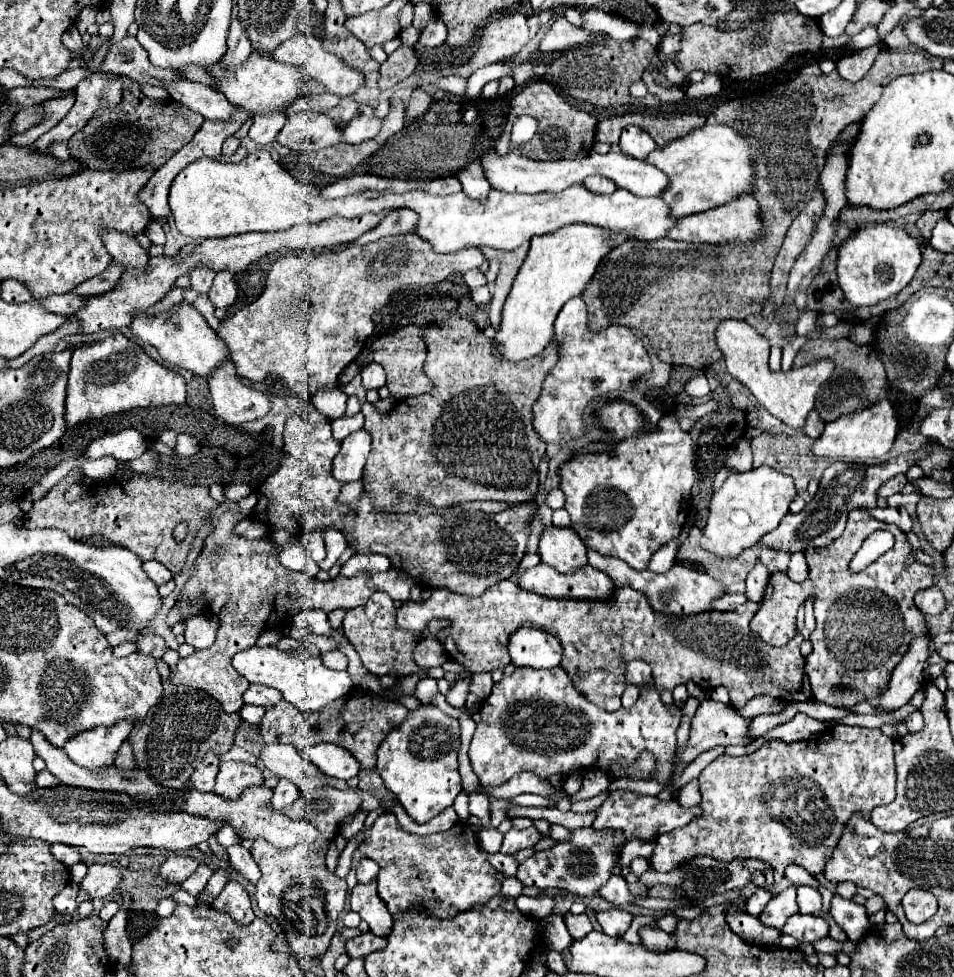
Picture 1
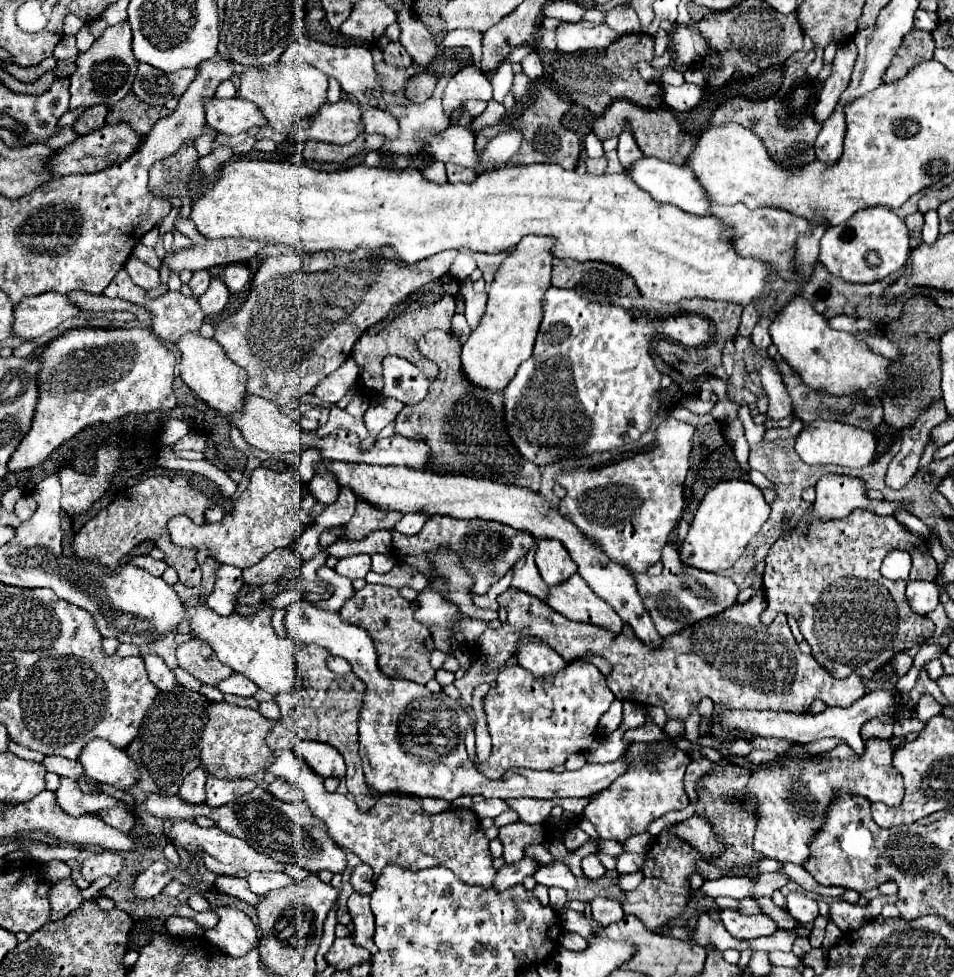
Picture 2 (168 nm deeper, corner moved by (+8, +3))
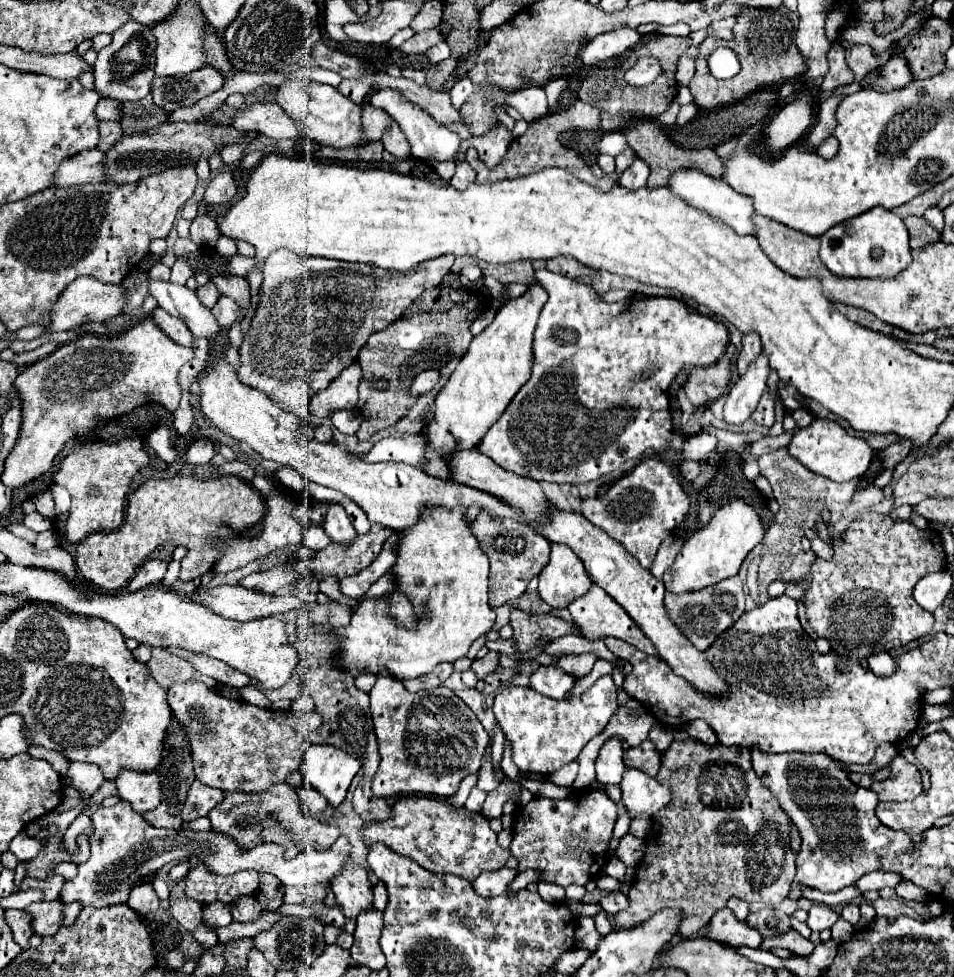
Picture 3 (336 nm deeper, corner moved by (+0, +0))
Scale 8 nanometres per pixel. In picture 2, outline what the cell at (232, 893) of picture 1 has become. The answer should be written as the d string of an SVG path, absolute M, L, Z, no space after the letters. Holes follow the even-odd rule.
M216 908L220 922L216 928L206 930L204 938L230 956L248 954L256 942L256 928L252 920L238 908Z

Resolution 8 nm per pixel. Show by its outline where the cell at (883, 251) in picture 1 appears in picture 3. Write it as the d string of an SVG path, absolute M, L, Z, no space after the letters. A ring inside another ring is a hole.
M880 207L834 225L820 241L820 259L838 277L896 277L912 263L910 237L904 221L896 213Z

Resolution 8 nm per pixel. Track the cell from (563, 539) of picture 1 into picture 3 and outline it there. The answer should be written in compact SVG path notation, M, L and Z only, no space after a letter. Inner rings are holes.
M560 543L552 545L550 561L538 577L540 577L538 591L542 599L556 609L568 607L576 597L584 595L592 585L576 553Z

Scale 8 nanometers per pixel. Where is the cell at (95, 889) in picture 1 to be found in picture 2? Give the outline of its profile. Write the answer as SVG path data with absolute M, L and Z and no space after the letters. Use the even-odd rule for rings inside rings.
M60 878L52 882L48 890L48 900L50 900L50 920L62 920L66 914L70 914L82 904L80 888L76 888L70 878Z

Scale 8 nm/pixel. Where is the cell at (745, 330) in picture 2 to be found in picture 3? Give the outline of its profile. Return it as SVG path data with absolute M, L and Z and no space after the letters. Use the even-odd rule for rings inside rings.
M756 333L742 335L742 349L740 349L738 359L736 359L736 367L738 367L740 375L746 371L748 363L756 359L756 355L760 353L760 349L762 349L762 345L760 345L760 337L756 337Z

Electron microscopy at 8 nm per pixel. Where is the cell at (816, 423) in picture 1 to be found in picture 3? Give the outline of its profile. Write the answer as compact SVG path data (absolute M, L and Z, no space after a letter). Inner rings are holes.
M794 431L782 433L782 435L778 435L778 437L762 437L762 439L758 439L758 441L752 443L752 453L754 453L756 457L760 457L760 455L764 455L764 453L768 453L768 451L778 451L780 447L786 447L792 437L794 437Z

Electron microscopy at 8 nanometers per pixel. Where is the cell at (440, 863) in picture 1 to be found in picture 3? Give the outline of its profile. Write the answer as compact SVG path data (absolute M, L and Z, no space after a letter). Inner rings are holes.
M418 795L400 797L392 805L388 819L366 821L360 827L360 835L368 849L382 843L432 873L454 873L468 881L474 881L482 871L502 869L510 857L510 851L498 845L496 833L490 829L488 819L482 813L470 813L464 807L452 807L448 801Z

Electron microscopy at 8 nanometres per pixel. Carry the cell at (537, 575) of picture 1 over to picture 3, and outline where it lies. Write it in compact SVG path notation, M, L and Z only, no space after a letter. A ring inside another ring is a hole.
M596 583L590 587L590 591L584 595L584 597L578 597L576 601L572 601L568 605L568 611L572 613L572 621L582 629L584 637L586 639L594 639L598 641L600 637L618 637L622 641L628 641L630 645L634 645L636 649L644 651L644 653L650 653L650 655L656 655L652 643L642 635L640 627L630 619L630 615L604 591L600 589Z

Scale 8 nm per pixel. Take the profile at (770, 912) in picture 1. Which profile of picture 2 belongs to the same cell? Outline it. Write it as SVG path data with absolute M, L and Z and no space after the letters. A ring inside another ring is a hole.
M724 908L720 910L720 920L726 930L738 940L752 940L776 932L776 922L768 916L742 916L738 910Z

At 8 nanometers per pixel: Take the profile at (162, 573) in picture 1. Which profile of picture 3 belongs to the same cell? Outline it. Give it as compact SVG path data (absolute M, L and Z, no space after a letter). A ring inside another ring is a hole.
M148 559L140 565L140 569L136 571L136 575L132 577L132 581L128 583L128 589L130 591L138 591L146 585L152 585L152 583L160 583L164 573L166 573L166 563L160 561L160 559Z

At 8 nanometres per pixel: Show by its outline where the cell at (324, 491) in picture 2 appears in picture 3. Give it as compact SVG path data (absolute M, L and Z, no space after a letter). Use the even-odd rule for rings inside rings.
M326 503L326 517L324 517L324 531L332 537L336 543L348 543L356 537L354 527L350 525L346 511L340 503Z

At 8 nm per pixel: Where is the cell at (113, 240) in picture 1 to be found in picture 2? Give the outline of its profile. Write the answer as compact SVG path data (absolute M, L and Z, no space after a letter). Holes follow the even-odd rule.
M132 256L126 260L124 268L128 270L128 274L134 280L134 284L138 284L144 290L154 290L154 288L158 288L162 284L158 270L152 270L150 266L146 266L144 262L140 262L140 260L132 258Z

